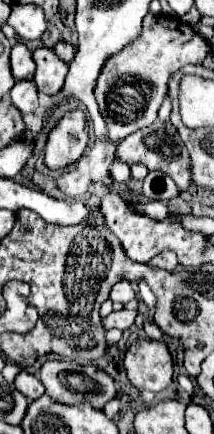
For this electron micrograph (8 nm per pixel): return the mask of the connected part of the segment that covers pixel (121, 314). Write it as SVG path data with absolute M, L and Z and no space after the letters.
M119 310L119 312L111 312L107 318L103 318L103 328L111 330L111 328L119 328L119 330L127 330L133 320L135 320L137 312L135 310Z

